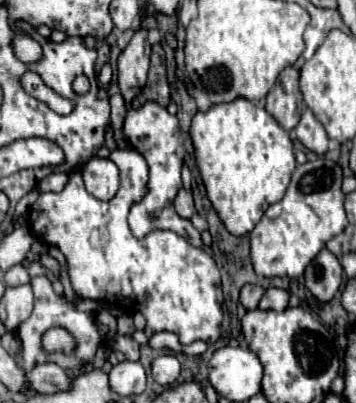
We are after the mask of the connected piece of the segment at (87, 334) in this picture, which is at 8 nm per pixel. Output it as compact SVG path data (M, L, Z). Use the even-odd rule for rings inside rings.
M32 276L30 278L30 286L32 286L32 290L36 290L34 312L18 328L18 338L22 340L22 350L24 350L24 366L22 368L28 370L28 366L36 366L36 362L56 362L58 366L64 366L68 370L80 368L82 362L88 364L94 358L94 352L96 352L96 348L102 342L92 314L76 310L70 302L66 302L66 298L58 298L54 294L52 284L50 284L50 280L46 276ZM50 328L64 328L64 330L68 330L74 336L74 340L76 340L76 350L72 354L48 354L42 348L42 338L44 338L44 332L48 332Z

